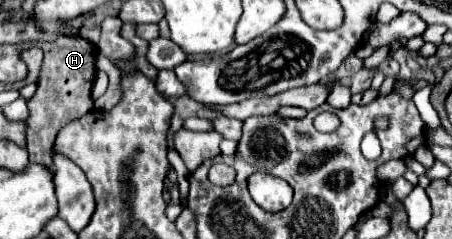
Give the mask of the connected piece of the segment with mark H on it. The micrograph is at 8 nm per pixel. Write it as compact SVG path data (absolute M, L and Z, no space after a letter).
M59 36L55 42L39 42L43 50L43 68L37 94L27 102L31 116L27 118L27 152L31 164L53 168L51 148L57 132L71 120L81 118L93 108L91 86L95 80L95 46L83 38Z

